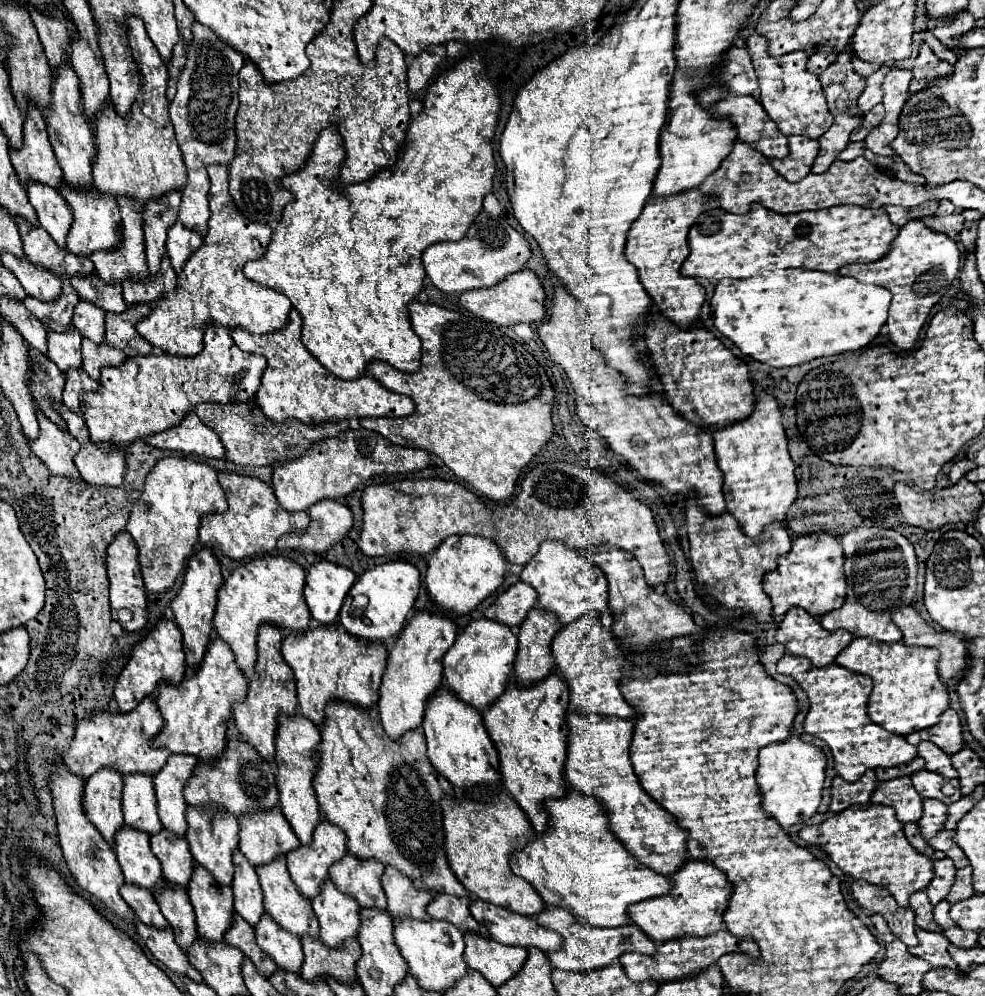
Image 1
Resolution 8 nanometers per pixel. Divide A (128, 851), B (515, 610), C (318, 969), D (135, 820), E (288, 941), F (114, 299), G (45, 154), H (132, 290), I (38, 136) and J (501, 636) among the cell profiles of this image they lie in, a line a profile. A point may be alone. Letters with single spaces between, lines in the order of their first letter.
A
B
C
D
E
F
G I
H
J

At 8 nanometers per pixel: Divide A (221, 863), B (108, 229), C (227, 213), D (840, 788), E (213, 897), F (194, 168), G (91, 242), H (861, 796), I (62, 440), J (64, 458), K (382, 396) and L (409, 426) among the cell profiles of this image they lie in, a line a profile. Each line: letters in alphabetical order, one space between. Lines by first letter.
A
B G
C
D H
E
F
I J
K
L

